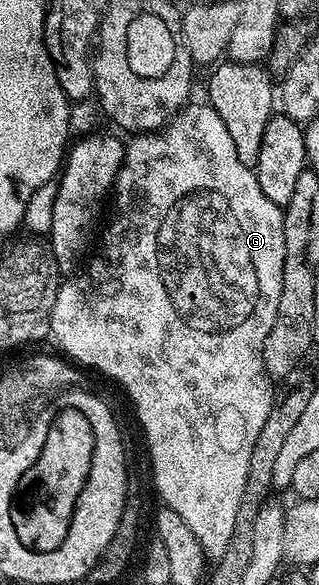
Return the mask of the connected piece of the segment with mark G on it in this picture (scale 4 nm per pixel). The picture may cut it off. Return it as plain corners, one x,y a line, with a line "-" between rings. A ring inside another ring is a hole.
206,102
194,104
188,103
182,110
171,119
164,128
160,128
158,132
141,132
132,135
126,141
123,150
123,165
119,168
119,173
115,179
115,187
113,189
115,196
115,208
119,213
111,220
111,225
103,232
103,256
99,256
87,268
87,276
76,275
74,278
67,278
60,283
59,293
53,302
53,310
51,311
51,333
56,342
68,352
66,355
70,357
76,365
84,364
87,368
96,368
99,372
104,372
107,376
112,376
119,384
124,384
127,387
127,392
131,395
133,403
133,411
139,415
139,427
141,429
142,438
149,438
151,446
156,451
156,470
153,471
153,478
156,482
156,490
159,491
159,496
163,499
162,503
168,508
172,508
177,514
181,514
185,526
189,526
189,530
193,530
193,534
201,542
201,550
207,555
208,561
214,562
221,558
221,554
225,554
225,550
229,547
229,538
233,538
233,526
237,526
237,506
241,506
241,494
245,494
245,478
249,478
249,458
253,455
253,442
257,442
257,434
261,434
261,426
265,426
265,418
269,418
269,410
275,404
277,392
274,392
273,381
267,375
263,366
263,343
265,338
269,338
269,330
273,330
273,321
277,319
277,302
281,302
281,274
285,266
285,230
283,229
283,208
278,204
269,202
269,198
265,198
264,192
261,191
261,186
257,182
254,171
245,166
245,162
241,162
241,158
237,158
237,150
233,147
233,137
229,134
229,129
225,127
225,122
221,122
221,114
217,114
217,110
213,110
213,106

